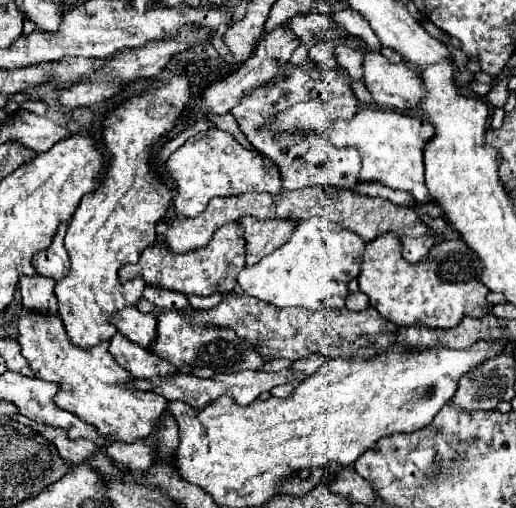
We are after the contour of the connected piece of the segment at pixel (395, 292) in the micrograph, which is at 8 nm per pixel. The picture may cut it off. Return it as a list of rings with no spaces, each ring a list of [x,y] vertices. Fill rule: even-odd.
[[[387,233],[367,243],[363,255],[361,255],[361,273],[359,273],[359,289],[369,295],[371,305],[385,317],[387,321],[393,321],[399,327],[407,325],[423,325],[429,329],[451,329],[455,327],[463,317],[483,317],[489,309],[487,293],[489,289],[477,281],[477,255],[465,245],[463,239],[451,239],[441,241],[433,245],[433,249],[427,253],[427,257],[419,263],[407,263],[401,255],[401,243],[397,235]]]

